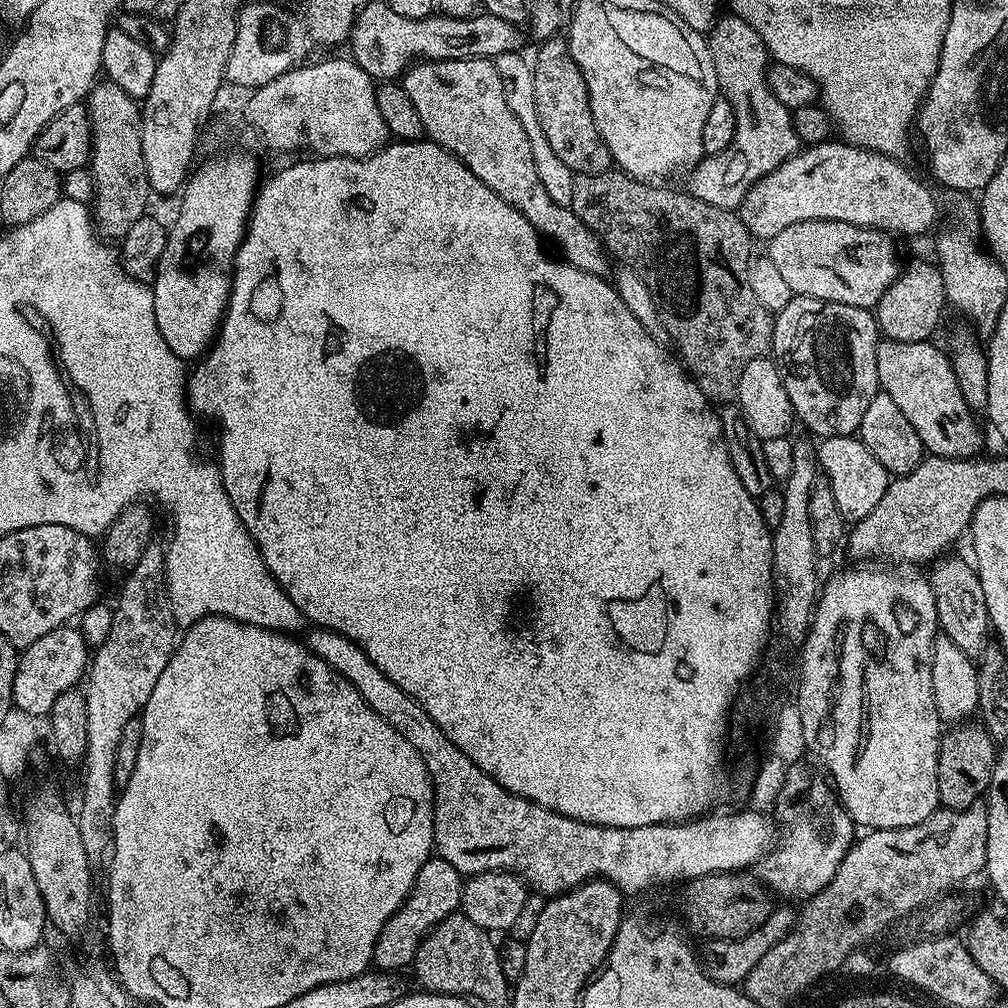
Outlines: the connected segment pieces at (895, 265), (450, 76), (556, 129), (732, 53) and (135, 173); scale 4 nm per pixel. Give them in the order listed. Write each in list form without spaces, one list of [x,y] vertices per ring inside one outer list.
[[[803,220],[774,234],[774,238],[767,241],[766,255],[790,285],[793,294],[872,310],[902,271],[901,261],[896,261],[896,248],[892,245],[892,240],[889,233],[879,232],[877,228],[863,228],[850,222],[833,220]]]
[[[492,60],[416,62],[404,73],[402,85],[415,109],[418,110],[427,139],[433,140],[435,144],[441,144],[448,152],[453,152],[487,188],[494,190],[494,194],[498,194],[498,198],[502,198],[510,206],[518,209],[522,218],[526,218],[526,222],[530,222],[530,226],[534,226],[534,230],[540,233],[549,245],[552,243],[557,248],[555,251],[565,262],[595,276],[609,275],[609,257],[599,238],[574,215],[571,207],[558,205],[549,194],[546,194],[541,179],[538,178],[537,167],[534,166],[531,143],[526,138],[525,131],[522,130],[521,122],[518,122],[518,118],[506,104],[506,98],[503,97],[502,78],[498,76],[498,70]]]
[[[567,39],[545,40],[537,48],[540,49],[532,64],[535,105],[542,132],[551,149],[575,174],[593,176],[609,171],[613,167],[612,155],[594,126],[588,87],[582,70],[570,54]]]
[[[735,14],[721,15],[712,26],[712,31],[707,33],[706,39],[710,58],[714,62],[714,74],[720,87],[719,95],[734,106],[734,118],[736,119],[736,129],[734,138],[726,150],[722,150],[713,156],[705,155],[704,159],[687,173],[688,184],[686,191],[694,198],[702,202],[710,202],[710,206],[718,206],[729,210],[739,209],[740,204],[746,198],[750,186],[758,182],[770,170],[782,166],[795,152],[801,151],[802,143],[795,133],[795,126],[792,124],[792,112],[770,90],[768,85],[768,65],[770,57],[768,47],[758,38],[758,30],[754,30],[742,18]]]
[[[110,79],[93,87],[86,97],[86,107],[92,127],[90,171],[96,187],[96,199],[90,205],[90,215],[97,233],[105,241],[119,242],[130,226],[149,211],[150,189],[142,156],[142,108],[137,97],[126,94],[122,86]]]

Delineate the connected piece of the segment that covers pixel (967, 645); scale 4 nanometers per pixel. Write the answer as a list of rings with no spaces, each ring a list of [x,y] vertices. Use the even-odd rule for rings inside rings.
[[[945,555],[931,565],[932,572],[927,573],[930,586],[934,590],[934,606],[936,607],[936,623],[939,631],[958,650],[967,656],[979,657],[989,643],[990,625],[988,622],[988,607],[986,594],[982,594],[982,582],[975,567],[956,556]],[[945,559],[945,560],[944,560]],[[988,635],[988,636],[987,636]],[[988,640],[988,641],[987,641]]]

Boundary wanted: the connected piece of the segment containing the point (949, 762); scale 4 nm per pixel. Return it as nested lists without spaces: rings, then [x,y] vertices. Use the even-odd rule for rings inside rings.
[[[964,722],[943,733],[938,754],[938,794],[941,805],[962,811],[975,805],[987,793],[998,751],[997,741],[976,722]],[[980,796],[980,799],[978,799]]]

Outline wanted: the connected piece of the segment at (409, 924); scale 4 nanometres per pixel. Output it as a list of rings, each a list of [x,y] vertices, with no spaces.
[[[436,854],[429,858],[418,870],[418,878],[412,892],[404,900],[403,906],[384,923],[376,949],[372,955],[372,964],[381,972],[399,973],[399,968],[408,968],[416,957],[418,946],[428,935],[428,931],[438,922],[442,922],[460,906],[460,895],[464,889],[462,874],[450,862]]]

